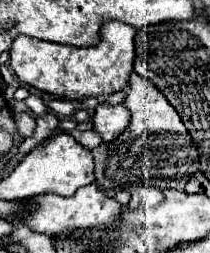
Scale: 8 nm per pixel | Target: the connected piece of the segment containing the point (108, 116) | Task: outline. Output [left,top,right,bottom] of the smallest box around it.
[93,104,129,142]

